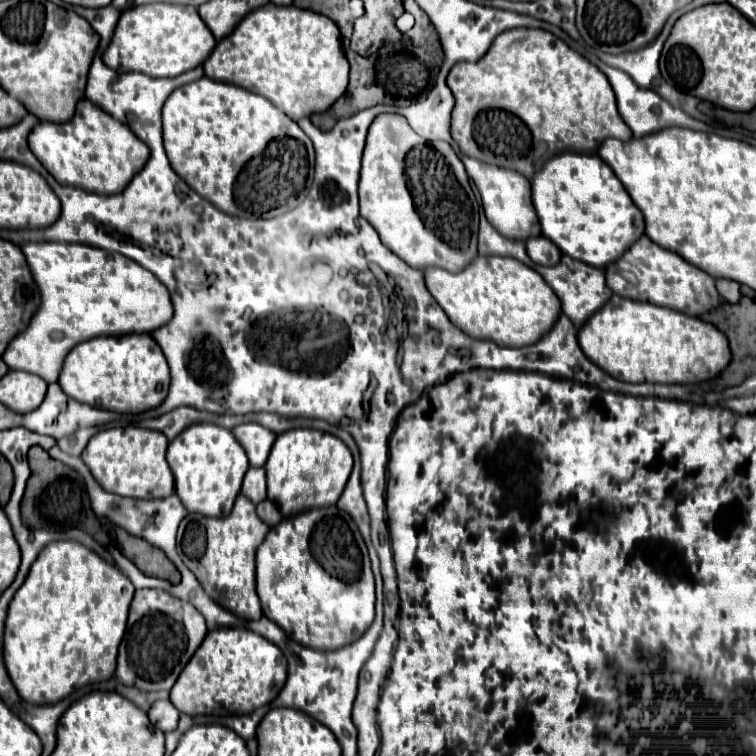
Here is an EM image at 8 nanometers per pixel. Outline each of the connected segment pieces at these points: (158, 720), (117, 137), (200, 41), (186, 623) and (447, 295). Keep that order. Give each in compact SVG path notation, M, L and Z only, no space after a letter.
M156 700L152 704L152 708L148 710L148 718L162 732L172 732L172 730L176 730L180 712L178 712L178 708L170 700Z
M86 98L78 102L72 120L64 124L38 122L28 136L28 144L32 154L60 184L92 190L94 178L94 192L98 194L122 192L150 156L146 144L136 138L136 134L126 124L120 124L116 118L108 116L108 112Z
M154 2L148 6L134 6L122 12L102 60L112 70L142 72L154 78L164 78L178 76L186 70L200 66L210 56L214 46L216 40L198 16L196 8Z
M136 590L130 606L128 634L124 636L118 652L118 682L136 686L144 692L170 690L182 668L202 644L206 632L204 616L200 616L200 612L196 612L196 608L186 600L176 600L176 596L172 598L166 590Z
M476 256L462 272L448 272L442 268L426 268L424 280L428 292L434 296L434 300L440 304L440 308L446 312L450 322L464 330L472 338L486 338L500 346L530 346L536 340L542 338L544 332L552 328L552 324L560 316L560 300L554 296L554 290L542 280L538 272L528 268L526 264L514 260L514 258L502 258L502 256Z

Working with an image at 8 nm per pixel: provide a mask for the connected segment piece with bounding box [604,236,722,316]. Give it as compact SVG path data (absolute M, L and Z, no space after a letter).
M640 236L640 240L636 240L624 252L624 256L620 256L620 260L608 264L604 270L606 284L614 294L640 302L650 302L656 306L674 308L688 316L700 316L722 302L716 292L714 278L710 274L692 266L676 252L660 248L648 236Z

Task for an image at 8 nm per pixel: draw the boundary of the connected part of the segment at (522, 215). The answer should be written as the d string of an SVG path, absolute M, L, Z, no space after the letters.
M460 156L460 160L466 166L468 176L474 180L474 184L482 196L482 208L484 208L488 222L502 236L514 238L514 240L526 240L530 236L540 236L540 224L538 224L538 216L532 208L528 178L520 176L518 172L506 170L506 168L496 168L492 164L484 164L482 160L476 160L470 156Z

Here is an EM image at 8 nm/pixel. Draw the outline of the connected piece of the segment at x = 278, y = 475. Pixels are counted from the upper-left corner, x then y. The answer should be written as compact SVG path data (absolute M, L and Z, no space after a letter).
M294 428L282 432L268 456L268 500L272 500L282 516L294 516L316 506L332 506L340 498L352 472L352 454L348 446L322 430Z

